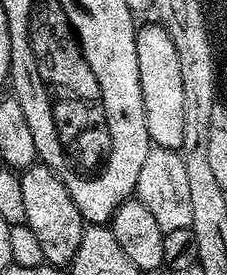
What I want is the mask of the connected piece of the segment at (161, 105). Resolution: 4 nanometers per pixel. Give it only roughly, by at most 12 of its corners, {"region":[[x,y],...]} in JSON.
{"region":[[166,28],[136,37],[153,146],[184,141],[184,80]]}

